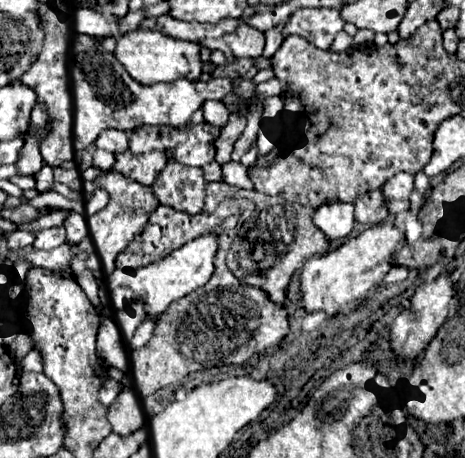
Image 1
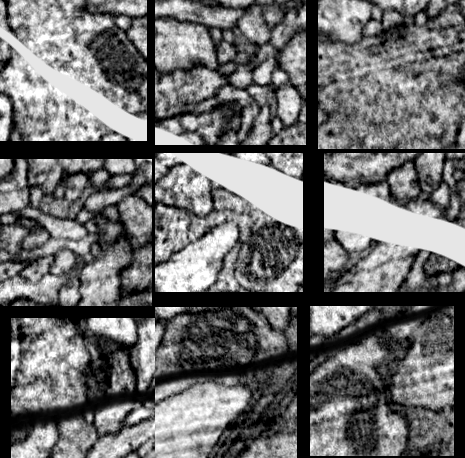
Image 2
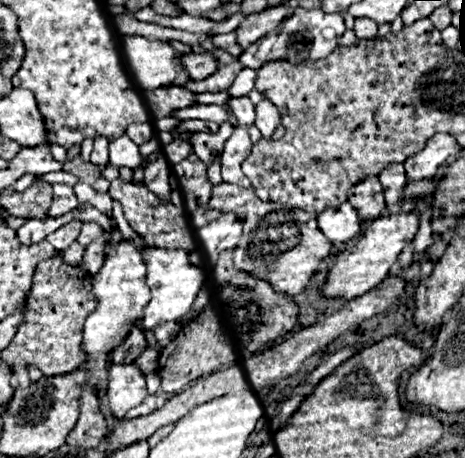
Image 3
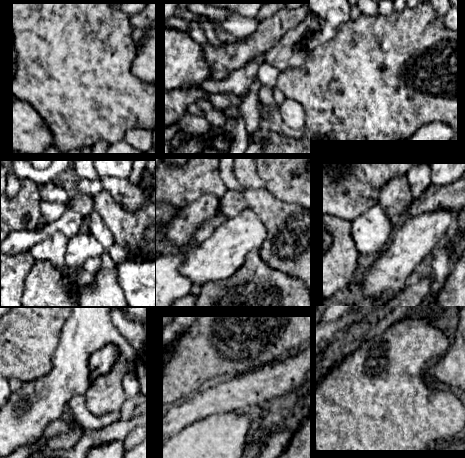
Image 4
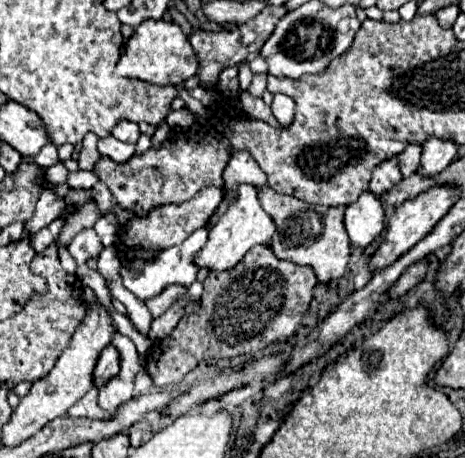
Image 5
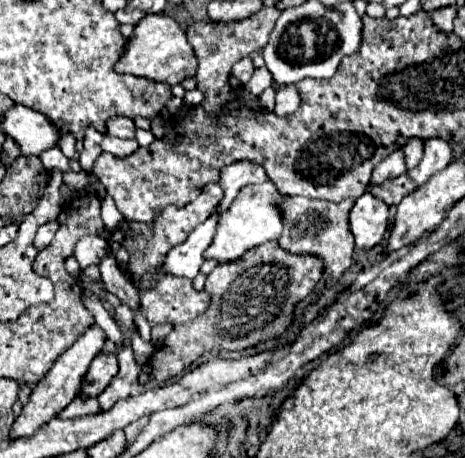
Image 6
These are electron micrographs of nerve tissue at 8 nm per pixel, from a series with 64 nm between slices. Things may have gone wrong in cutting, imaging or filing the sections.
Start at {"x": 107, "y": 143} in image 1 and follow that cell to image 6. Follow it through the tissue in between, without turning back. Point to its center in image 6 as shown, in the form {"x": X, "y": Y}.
{"x": 122, "y": 128}

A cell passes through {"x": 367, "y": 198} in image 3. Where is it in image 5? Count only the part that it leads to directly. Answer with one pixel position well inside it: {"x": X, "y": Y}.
{"x": 386, "y": 175}

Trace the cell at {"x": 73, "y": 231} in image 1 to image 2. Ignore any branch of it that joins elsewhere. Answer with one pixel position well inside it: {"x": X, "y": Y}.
{"x": 64, "y": 260}

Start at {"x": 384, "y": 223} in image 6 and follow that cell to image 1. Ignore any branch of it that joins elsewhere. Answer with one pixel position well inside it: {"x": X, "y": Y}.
{"x": 336, "y": 218}

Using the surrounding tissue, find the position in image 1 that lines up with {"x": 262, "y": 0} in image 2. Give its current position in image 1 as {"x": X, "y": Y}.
{"x": 249, "y": 13}

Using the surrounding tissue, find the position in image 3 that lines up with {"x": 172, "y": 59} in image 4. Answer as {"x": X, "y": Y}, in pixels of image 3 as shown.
{"x": 142, "y": 62}

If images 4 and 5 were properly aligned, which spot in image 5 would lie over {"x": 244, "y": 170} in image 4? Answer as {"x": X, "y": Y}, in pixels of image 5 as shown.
{"x": 244, "y": 164}

